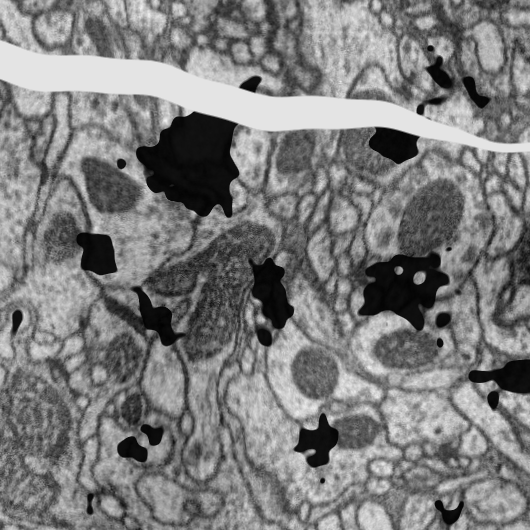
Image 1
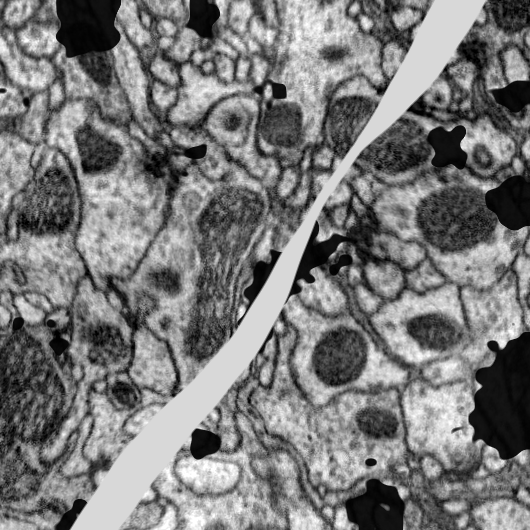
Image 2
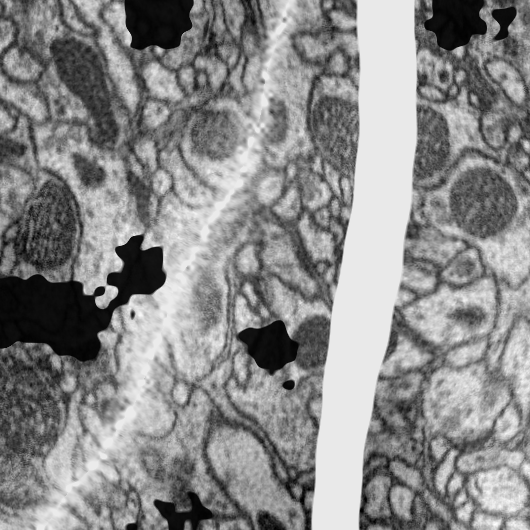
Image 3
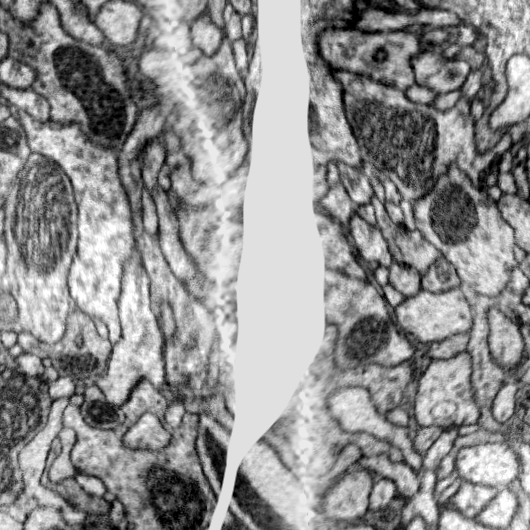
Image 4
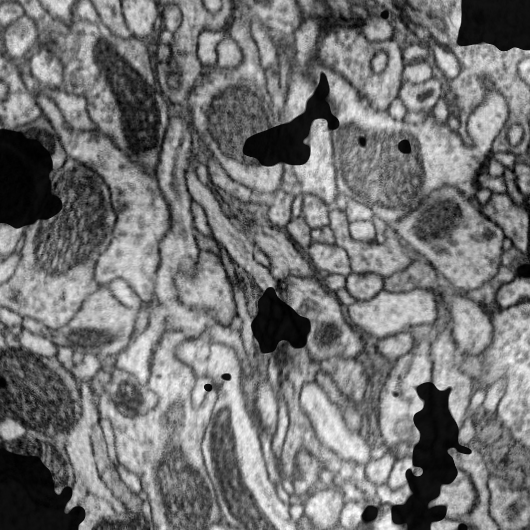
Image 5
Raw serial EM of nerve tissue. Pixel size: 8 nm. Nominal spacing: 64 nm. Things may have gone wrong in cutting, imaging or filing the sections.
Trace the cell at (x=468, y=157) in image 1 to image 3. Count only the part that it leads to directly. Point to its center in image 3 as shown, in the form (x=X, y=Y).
(x=520, y=160)

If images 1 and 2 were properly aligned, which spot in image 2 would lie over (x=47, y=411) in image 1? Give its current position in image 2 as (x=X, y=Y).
(x=45, y=387)

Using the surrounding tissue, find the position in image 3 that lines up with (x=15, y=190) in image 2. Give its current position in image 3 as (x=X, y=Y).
(x=16, y=214)

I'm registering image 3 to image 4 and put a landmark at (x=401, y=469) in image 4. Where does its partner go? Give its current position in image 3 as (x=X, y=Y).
(x=414, y=479)

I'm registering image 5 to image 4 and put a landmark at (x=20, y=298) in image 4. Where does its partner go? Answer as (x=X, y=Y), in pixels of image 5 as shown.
(x=29, y=287)

